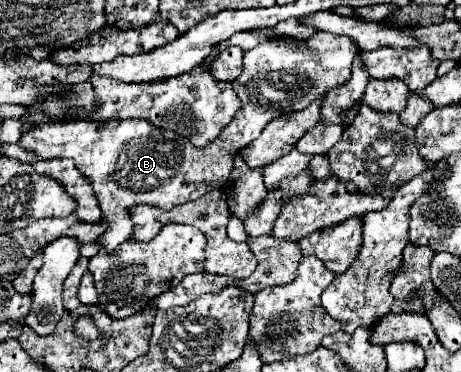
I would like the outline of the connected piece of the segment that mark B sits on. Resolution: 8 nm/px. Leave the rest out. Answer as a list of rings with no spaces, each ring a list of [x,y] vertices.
[[[315,32],[309,40],[299,40],[297,44],[271,40],[247,50],[243,56],[243,72],[231,82],[241,100],[241,112],[237,112],[221,130],[221,136],[205,148],[195,148],[187,138],[175,132],[161,132],[161,128],[153,128],[147,120],[107,120],[105,128],[93,124],[93,120],[35,124],[19,142],[23,148],[29,148],[29,152],[37,152],[43,160],[75,160],[77,170],[93,182],[103,220],[109,222],[109,230],[99,236],[101,246],[113,252],[133,236],[133,220],[129,220],[129,208],[133,208],[133,204],[173,208],[225,186],[233,168],[233,152],[251,144],[269,120],[307,108],[331,88],[347,82],[357,52],[359,48],[347,36],[327,32]]]

